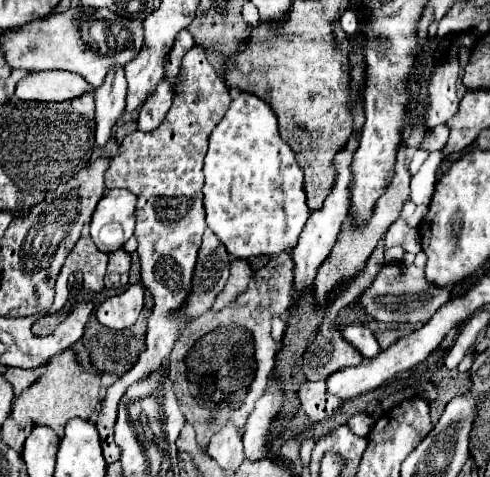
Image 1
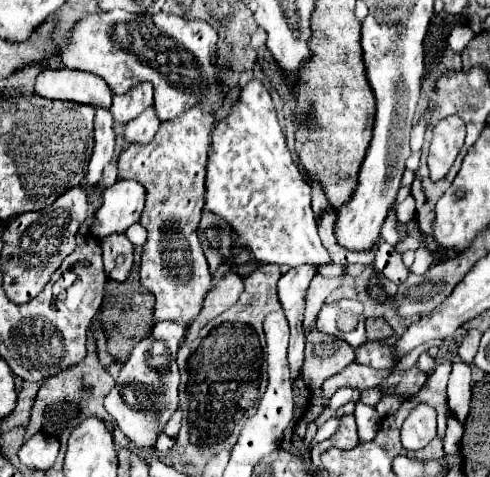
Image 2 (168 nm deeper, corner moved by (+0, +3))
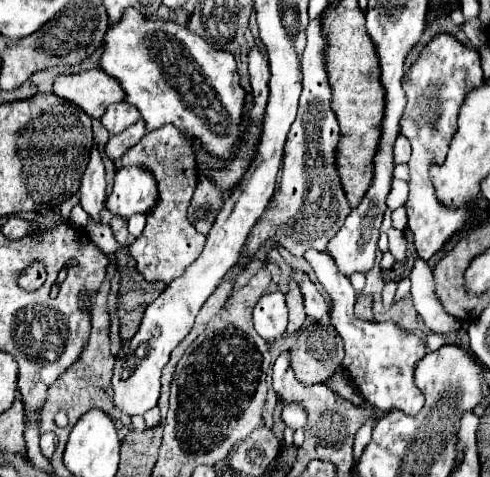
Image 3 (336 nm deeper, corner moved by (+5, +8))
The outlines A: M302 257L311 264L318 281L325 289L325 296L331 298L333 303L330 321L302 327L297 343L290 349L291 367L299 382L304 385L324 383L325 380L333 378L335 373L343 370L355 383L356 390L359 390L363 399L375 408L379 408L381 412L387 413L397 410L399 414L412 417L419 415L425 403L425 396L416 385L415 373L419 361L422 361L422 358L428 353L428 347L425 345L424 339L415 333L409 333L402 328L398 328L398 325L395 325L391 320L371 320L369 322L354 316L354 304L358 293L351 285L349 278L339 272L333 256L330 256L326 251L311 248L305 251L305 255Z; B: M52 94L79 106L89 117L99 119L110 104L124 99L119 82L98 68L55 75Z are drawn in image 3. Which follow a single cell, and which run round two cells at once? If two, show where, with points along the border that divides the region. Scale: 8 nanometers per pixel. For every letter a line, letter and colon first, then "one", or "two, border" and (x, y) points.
A: two, border (329, 322), (343, 342), (341, 369)
B: one

